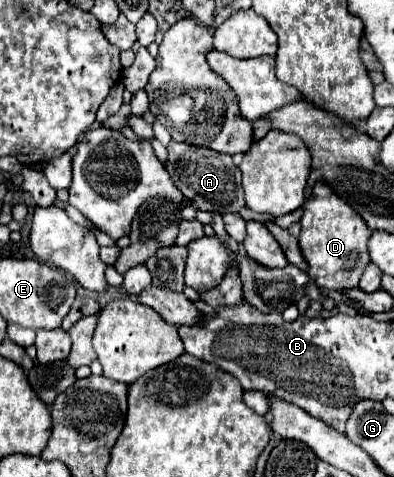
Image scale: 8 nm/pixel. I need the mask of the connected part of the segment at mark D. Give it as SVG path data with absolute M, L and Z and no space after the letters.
M317 181L313 187L311 199L305 203L305 213L301 217L301 235L299 245L305 261L309 263L309 275L323 289L345 289L357 287L359 279L369 263L367 241L371 229L363 223L361 215L349 205L343 203L323 181Z

